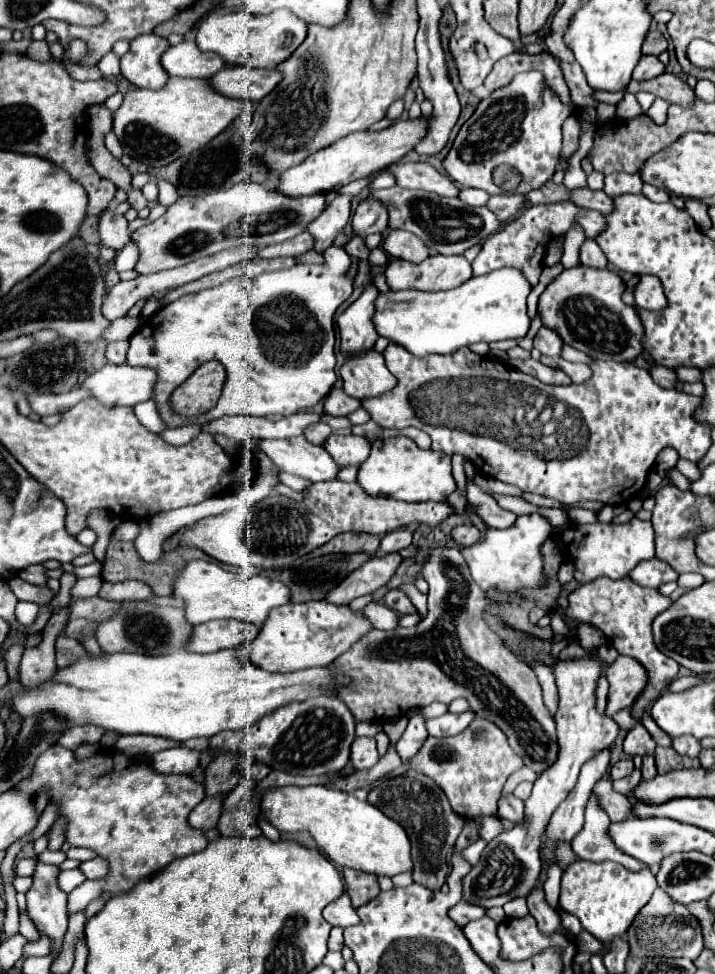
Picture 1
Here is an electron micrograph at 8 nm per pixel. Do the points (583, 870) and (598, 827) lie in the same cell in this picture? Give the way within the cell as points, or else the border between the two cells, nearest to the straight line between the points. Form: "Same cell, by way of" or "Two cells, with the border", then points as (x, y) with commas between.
Two cells, with the border (578, 858), (597, 863), (614, 861), (632, 872), (641, 872), (649, 868)

